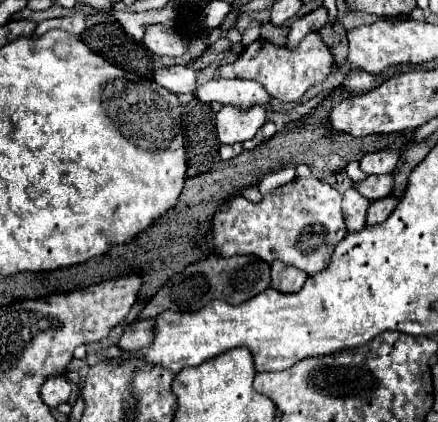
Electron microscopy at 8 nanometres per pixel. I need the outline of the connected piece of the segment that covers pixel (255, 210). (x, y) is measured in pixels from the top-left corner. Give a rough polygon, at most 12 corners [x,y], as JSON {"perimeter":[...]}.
{"perimeter":[[294,179],[216,211],[216,253],[308,275],[348,233],[342,195]]}

